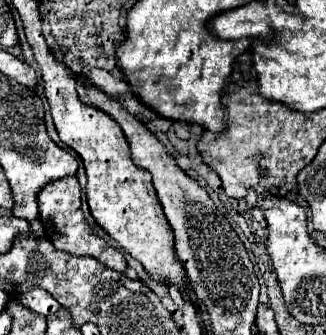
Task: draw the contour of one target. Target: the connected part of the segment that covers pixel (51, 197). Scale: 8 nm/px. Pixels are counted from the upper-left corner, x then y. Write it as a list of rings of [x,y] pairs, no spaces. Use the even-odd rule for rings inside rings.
[[[64,178],[64,180],[58,180],[54,184],[48,184],[46,188],[42,188],[42,192],[38,194],[38,204],[40,204],[40,220],[44,224],[44,230],[46,230],[46,238],[58,248],[58,250],[64,250],[72,256],[92,256],[96,260],[100,260],[104,266],[112,268],[112,270],[118,270],[118,272],[126,272],[128,264],[124,260],[124,256],[110,244],[106,244],[102,238],[98,238],[90,224],[86,222],[84,214],[82,214],[82,208],[80,208],[80,184],[76,178]]]

